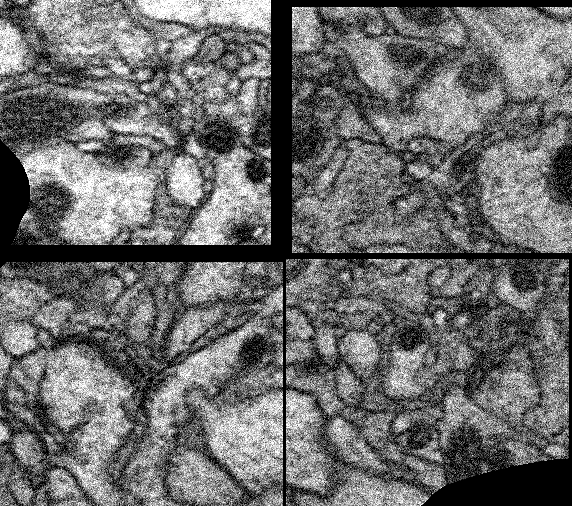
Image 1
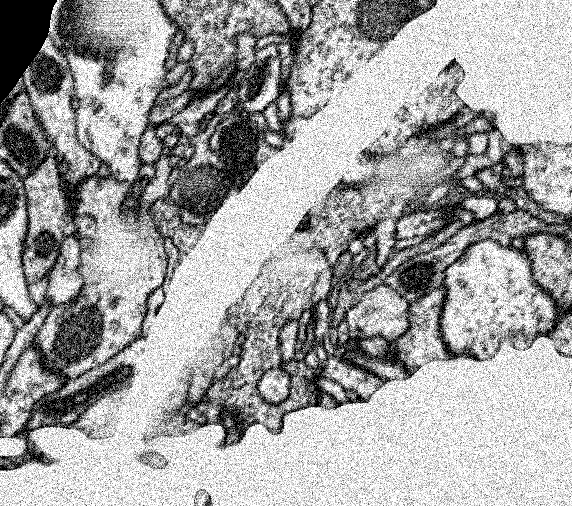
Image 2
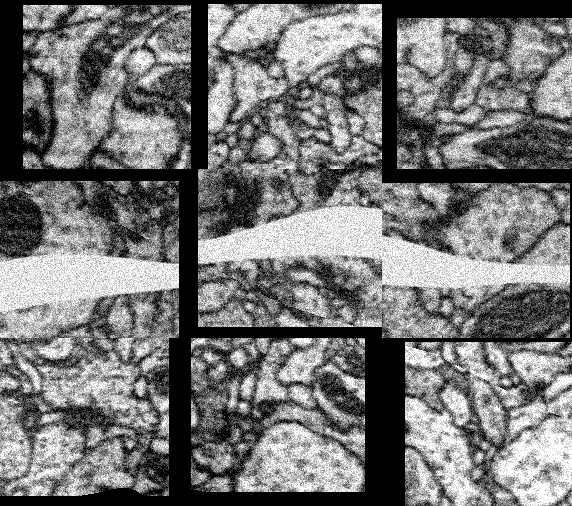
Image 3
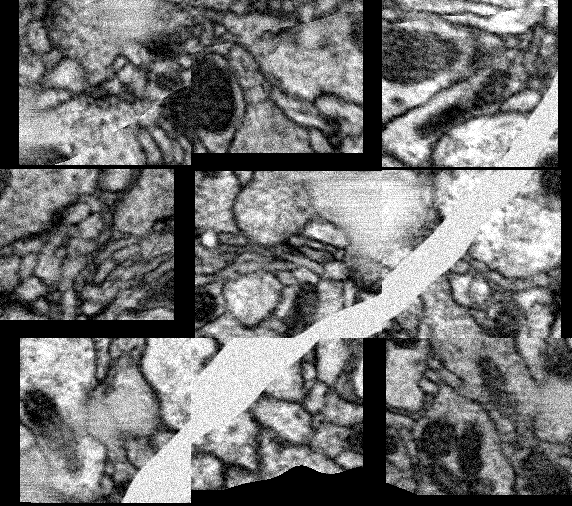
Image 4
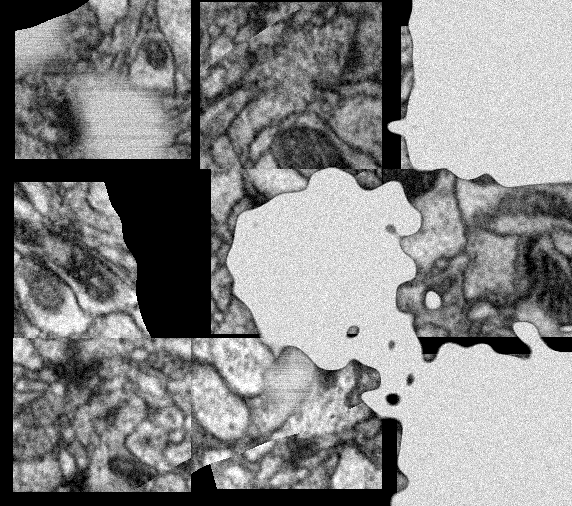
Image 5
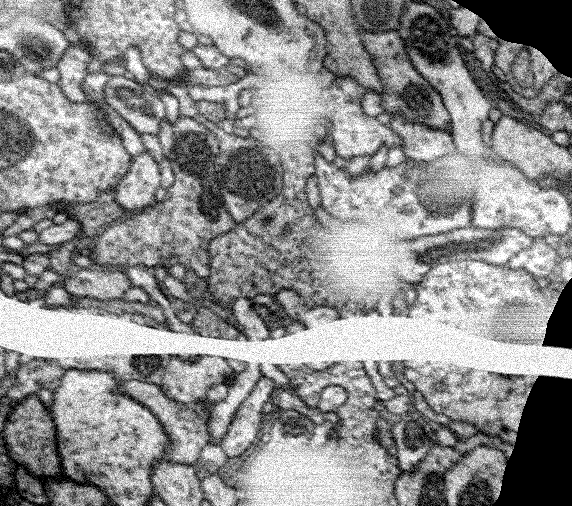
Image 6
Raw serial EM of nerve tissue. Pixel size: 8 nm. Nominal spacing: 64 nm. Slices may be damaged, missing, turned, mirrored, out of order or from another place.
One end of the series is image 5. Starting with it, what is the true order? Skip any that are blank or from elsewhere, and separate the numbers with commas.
5, 3, 1, 6, 2, 4

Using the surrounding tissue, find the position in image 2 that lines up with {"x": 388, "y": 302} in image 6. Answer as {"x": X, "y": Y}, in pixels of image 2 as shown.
{"x": 217, "y": 409}

